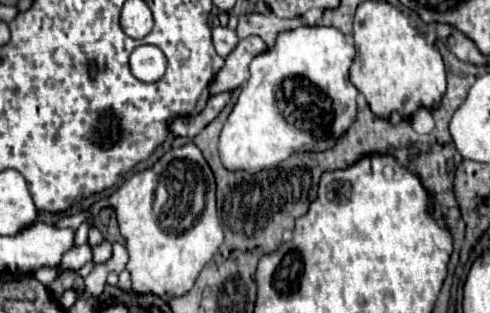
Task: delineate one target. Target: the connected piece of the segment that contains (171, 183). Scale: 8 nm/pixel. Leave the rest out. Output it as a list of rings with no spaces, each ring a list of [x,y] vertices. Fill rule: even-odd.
[[[186,143],[166,151],[152,167],[134,173],[110,197],[95,202],[80,215],[61,217],[55,225],[77,228],[104,207],[112,207],[130,253],[126,269],[132,275],[132,289],[136,293],[168,297],[184,295],[192,289],[200,269],[212,259],[224,239],[214,189],[214,175],[200,149],[194,143]]]

